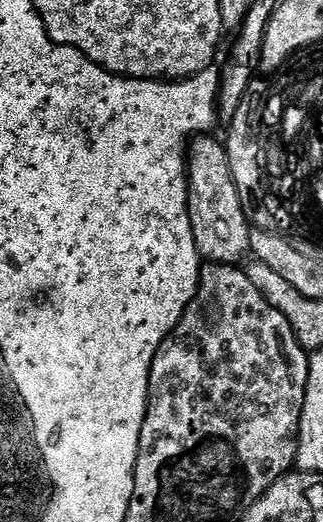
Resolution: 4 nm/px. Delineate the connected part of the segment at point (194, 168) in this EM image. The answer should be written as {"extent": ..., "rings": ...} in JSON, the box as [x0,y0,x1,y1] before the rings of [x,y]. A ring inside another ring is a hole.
{"extent":[187,135,253,264],"rings":[[[211,135],[196,136],[190,144],[187,157],[189,160],[189,201],[188,213],[191,219],[192,237],[197,251],[204,260],[212,264],[240,264],[241,258],[250,252],[250,235],[253,232],[242,207],[239,191],[232,177],[226,146]]]}

